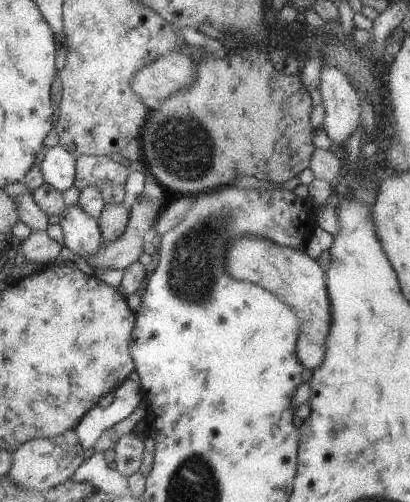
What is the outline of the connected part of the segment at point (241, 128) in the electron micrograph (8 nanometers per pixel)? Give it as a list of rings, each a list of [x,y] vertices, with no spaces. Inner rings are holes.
[[[263,45],[251,46],[244,52],[234,52],[234,54],[228,54],[224,58],[219,60],[212,60],[212,57],[206,52],[206,56],[197,65],[197,79],[192,88],[187,88],[185,91],[181,91],[178,94],[168,97],[165,101],[161,102],[158,110],[152,110],[150,112],[150,118],[148,118],[148,124],[146,128],[143,128],[144,132],[141,132],[140,140],[142,140],[142,150],[144,150],[144,160],[142,160],[141,167],[145,171],[150,172],[157,180],[158,184],[166,186],[168,190],[176,192],[176,194],[189,194],[197,196],[200,192],[208,192],[208,190],[216,190],[224,184],[230,184],[234,178],[238,176],[254,176],[262,183],[268,182],[286,182],[295,176],[298,176],[302,170],[309,166],[312,153],[316,147],[312,143],[312,126],[310,126],[310,113],[314,105],[310,94],[306,92],[304,84],[300,82],[300,75],[286,75],[282,72],[274,70],[270,58],[266,56],[268,54]]]

